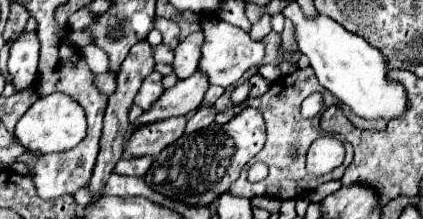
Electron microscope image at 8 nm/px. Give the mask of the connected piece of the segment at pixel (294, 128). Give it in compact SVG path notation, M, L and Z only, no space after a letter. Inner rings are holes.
M298 69L294 71L292 75L284 75L280 79L276 79L276 83L262 95L262 97L248 97L246 101L238 103L238 105L232 105L230 109L218 113L216 117L216 123L218 125L224 125L228 123L228 117L234 117L236 113L240 113L244 107L256 107L258 111L262 111L264 119L266 119L266 129L268 129L268 141L266 141L266 147L254 157L256 161L264 161L268 167L270 167L270 173L264 181L258 181L258 183L250 183L246 179L246 169L242 169L240 177L232 183L230 187L230 193L232 195L240 195L240 197L256 197L256 195L272 195L276 199L294 199L298 195L304 195L312 189L316 189L320 185L318 177L310 175L306 171L306 165L304 165L304 159L306 159L306 153L308 153L308 147L312 145L312 141L316 141L318 137L324 135L324 131L320 129L320 113L312 119L304 119L300 115L300 105L302 101L310 95L310 93L322 93L324 108L328 108L333 104L340 104L343 109L344 115L347 115L350 109L341 104L336 97L334 97L326 89L322 89L322 85L316 81L312 69ZM290 149L296 149L298 155L296 157L290 157Z

